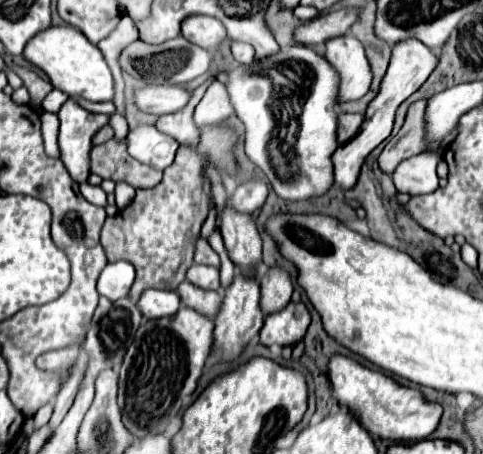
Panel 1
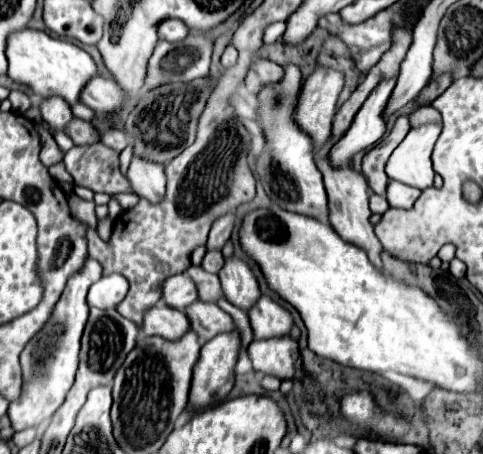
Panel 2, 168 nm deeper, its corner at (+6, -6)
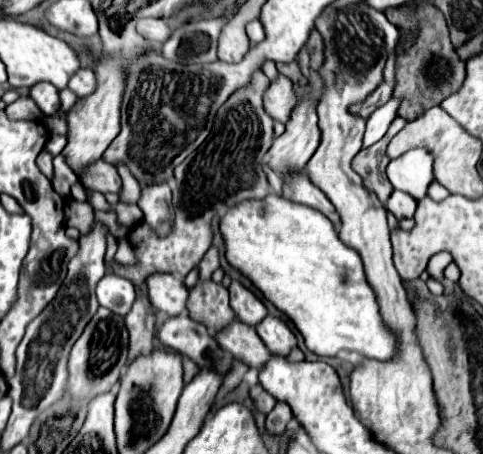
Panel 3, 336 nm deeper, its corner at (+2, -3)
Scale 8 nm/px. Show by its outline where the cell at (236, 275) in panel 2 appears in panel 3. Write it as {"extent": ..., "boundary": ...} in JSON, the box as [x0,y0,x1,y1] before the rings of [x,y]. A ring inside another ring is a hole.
{"extent":[230,283,266,327],"boundary":[[[240,283],[230,285],[230,307],[234,309],[238,321],[250,327],[256,327],[266,317],[264,303]]]}

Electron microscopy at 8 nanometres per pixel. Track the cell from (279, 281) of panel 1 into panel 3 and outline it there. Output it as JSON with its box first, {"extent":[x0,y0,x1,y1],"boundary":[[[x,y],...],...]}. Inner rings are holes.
{"extent":[256,317,296,357],"boundary":[[[266,317],[258,327],[256,327],[260,339],[264,345],[270,349],[272,355],[288,357],[288,353],[296,347],[296,337],[288,329],[288,325],[276,317]]]}

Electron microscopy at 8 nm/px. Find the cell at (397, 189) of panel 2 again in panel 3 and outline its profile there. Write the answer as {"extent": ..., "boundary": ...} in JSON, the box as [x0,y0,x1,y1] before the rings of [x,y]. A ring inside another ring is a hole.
{"extent":[386,191,416,221],"boundary":[[[394,191],[390,195],[390,199],[386,201],[386,211],[394,213],[394,217],[400,221],[400,219],[410,219],[414,217],[414,211],[416,211],[416,201],[412,201],[412,197],[408,197],[408,193],[400,193],[400,191]]]}

